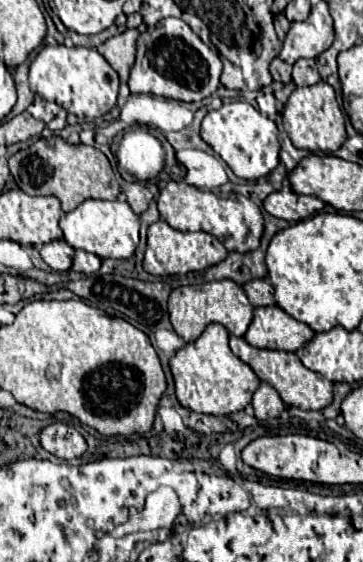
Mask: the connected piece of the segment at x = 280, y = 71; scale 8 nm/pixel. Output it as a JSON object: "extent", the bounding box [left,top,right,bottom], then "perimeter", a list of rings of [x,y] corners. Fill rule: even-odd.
{"extent":[270,57,292,84],"perimeter":[[[279,57],[274,58],[270,64],[270,74],[274,76],[274,80],[284,84],[288,84],[292,80],[292,69],[292,65],[280,60]]]}

